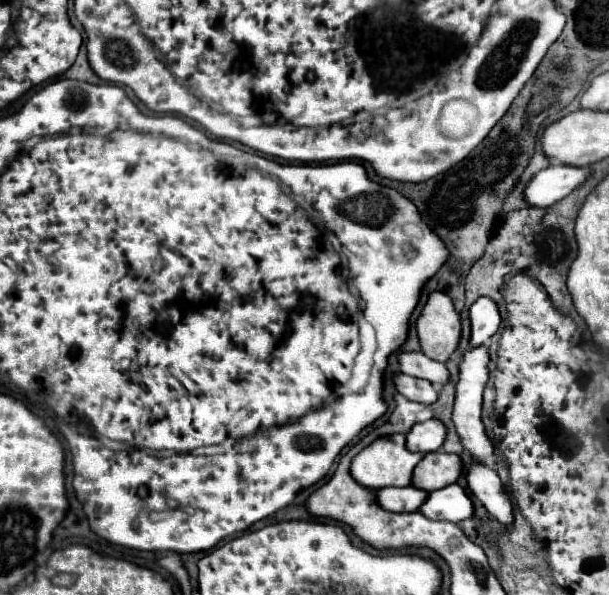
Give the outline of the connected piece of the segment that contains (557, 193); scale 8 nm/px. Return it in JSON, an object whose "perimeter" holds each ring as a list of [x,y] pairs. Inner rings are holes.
{"perimeter":[[[549,165],[547,169],[535,173],[523,189],[523,199],[529,207],[547,209],[549,205],[567,197],[575,187],[579,187],[589,169],[573,169],[569,165]]]}

